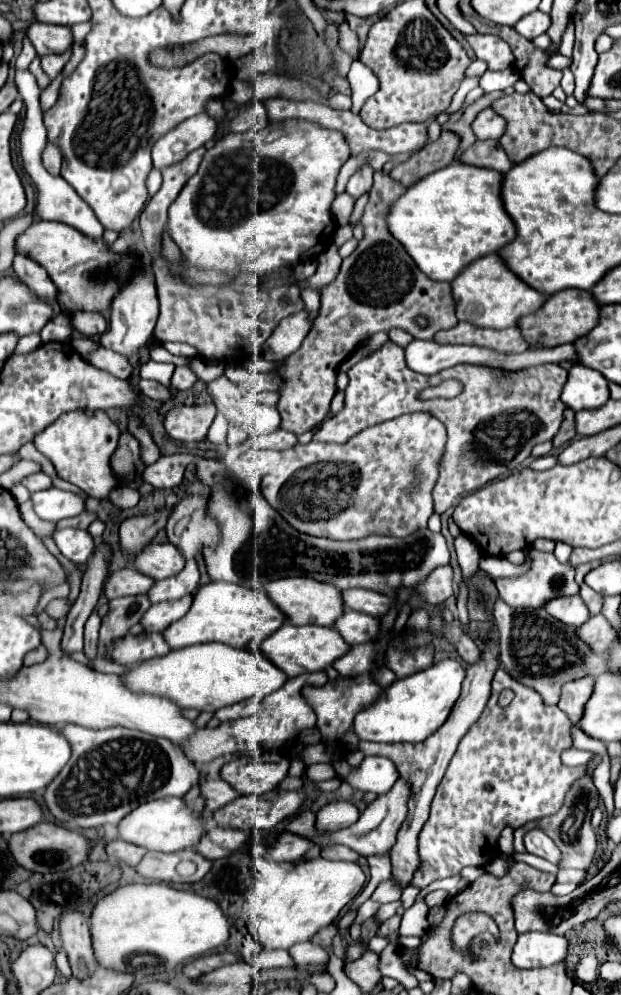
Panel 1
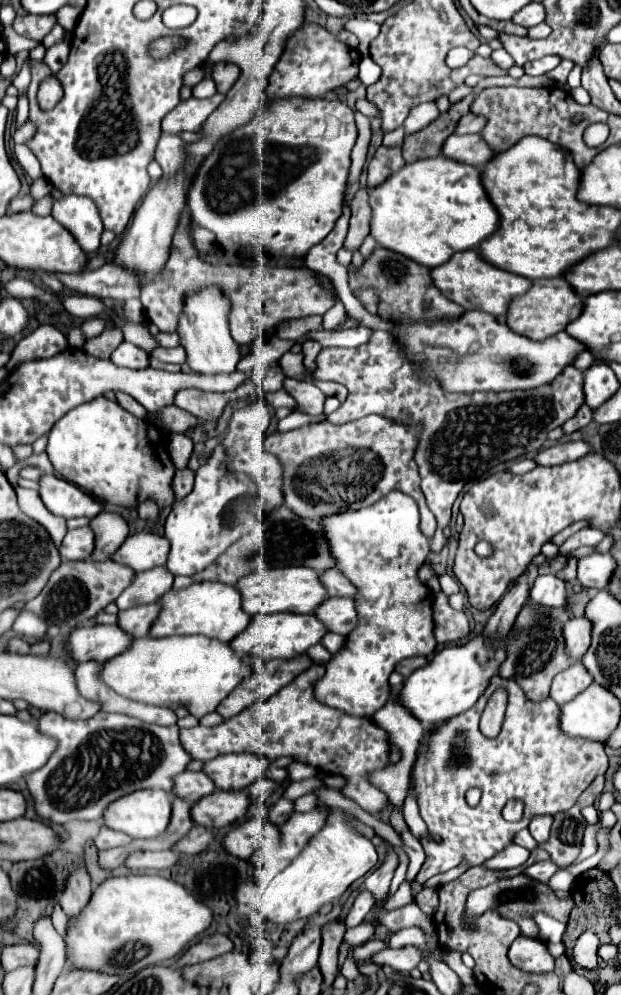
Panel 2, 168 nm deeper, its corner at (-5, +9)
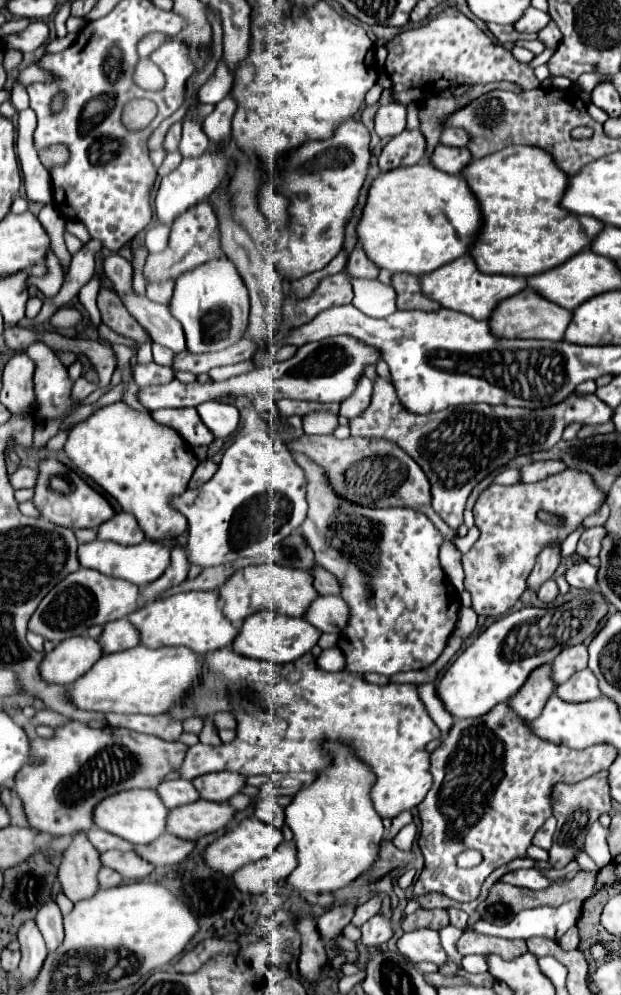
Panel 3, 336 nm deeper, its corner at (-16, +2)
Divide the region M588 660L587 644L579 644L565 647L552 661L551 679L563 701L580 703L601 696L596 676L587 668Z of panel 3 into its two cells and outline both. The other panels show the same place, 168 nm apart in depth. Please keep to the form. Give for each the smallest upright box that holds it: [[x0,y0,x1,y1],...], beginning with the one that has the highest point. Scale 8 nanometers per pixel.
[[551,644,589,686],[555,668,601,703]]

